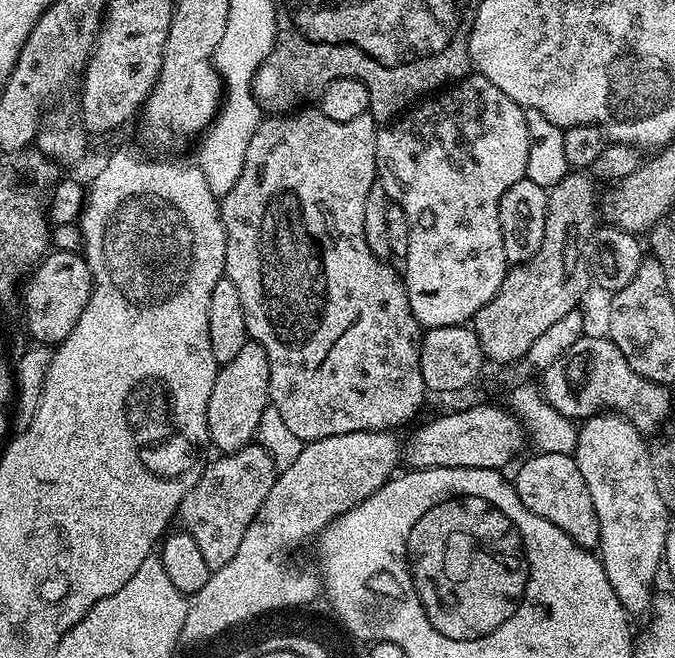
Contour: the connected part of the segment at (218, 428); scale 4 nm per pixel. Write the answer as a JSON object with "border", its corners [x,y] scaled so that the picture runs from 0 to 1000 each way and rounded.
{"border":[[[378,520],[359,526],[359,533],[342,550],[324,555],[317,593],[311,593],[308,619],[308,667],[326,690],[351,687],[375,673],[388,629],[400,617],[400,550],[394,532]]]}

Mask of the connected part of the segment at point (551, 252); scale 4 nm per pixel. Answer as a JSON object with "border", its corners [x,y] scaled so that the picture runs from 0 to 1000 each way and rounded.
{"border":[[[847,258],[833,271],[833,277],[816,286],[809,319],[809,356],[803,362],[797,386],[791,386],[791,392],[785,392],[778,401],[754,406],[753,415],[744,422],[738,447],[732,447],[732,453],[726,453],[726,459],[720,459],[720,465],[714,465],[714,471],[708,471],[708,477],[699,482],[696,497],[707,508],[713,532],[735,556],[751,556],[778,546],[785,526],[821,489],[861,467],[859,454],[870,447],[871,438],[874,439],[868,388],[871,363],[886,345],[886,292],[883,298],[881,284],[884,286],[884,281],[877,267],[859,258]]]}

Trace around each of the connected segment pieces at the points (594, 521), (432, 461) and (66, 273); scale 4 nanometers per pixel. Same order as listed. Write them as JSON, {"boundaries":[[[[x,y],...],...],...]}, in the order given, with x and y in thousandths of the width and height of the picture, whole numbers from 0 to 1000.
{"boundaries":[[[[794,687],[766,714],[761,734],[773,769],[809,793],[821,793],[850,825],[864,833],[881,834],[887,824],[886,786],[868,731],[856,714],[847,690],[839,687]]],[[[705,614],[683,626],[664,626],[647,638],[634,638],[606,669],[596,675],[596,699],[606,713],[618,711],[732,711],[751,713],[751,705],[779,681],[779,652],[757,625],[733,620],[729,614]]],[[[73,381],[55,407],[53,424],[43,439],[43,485],[47,485],[49,509],[55,523],[81,526],[90,523],[116,495],[127,459],[133,459],[136,445],[136,418],[133,404],[119,383]]]]}

